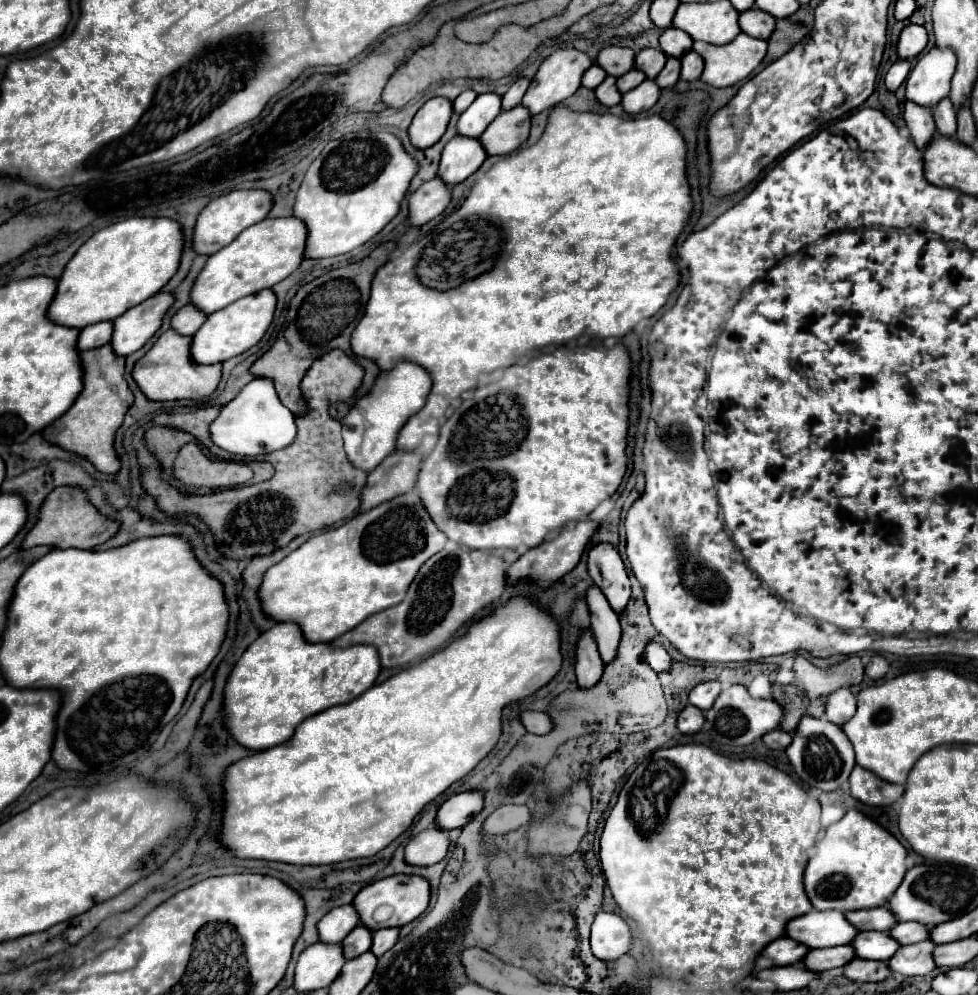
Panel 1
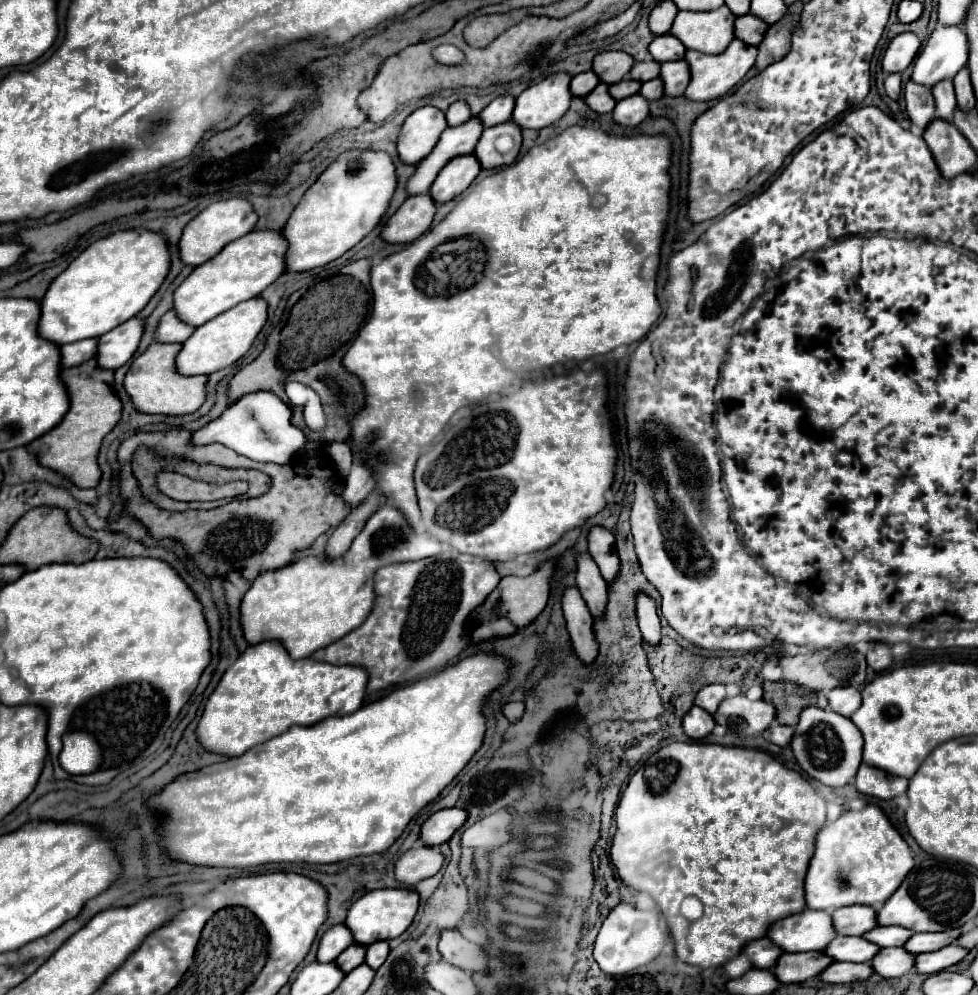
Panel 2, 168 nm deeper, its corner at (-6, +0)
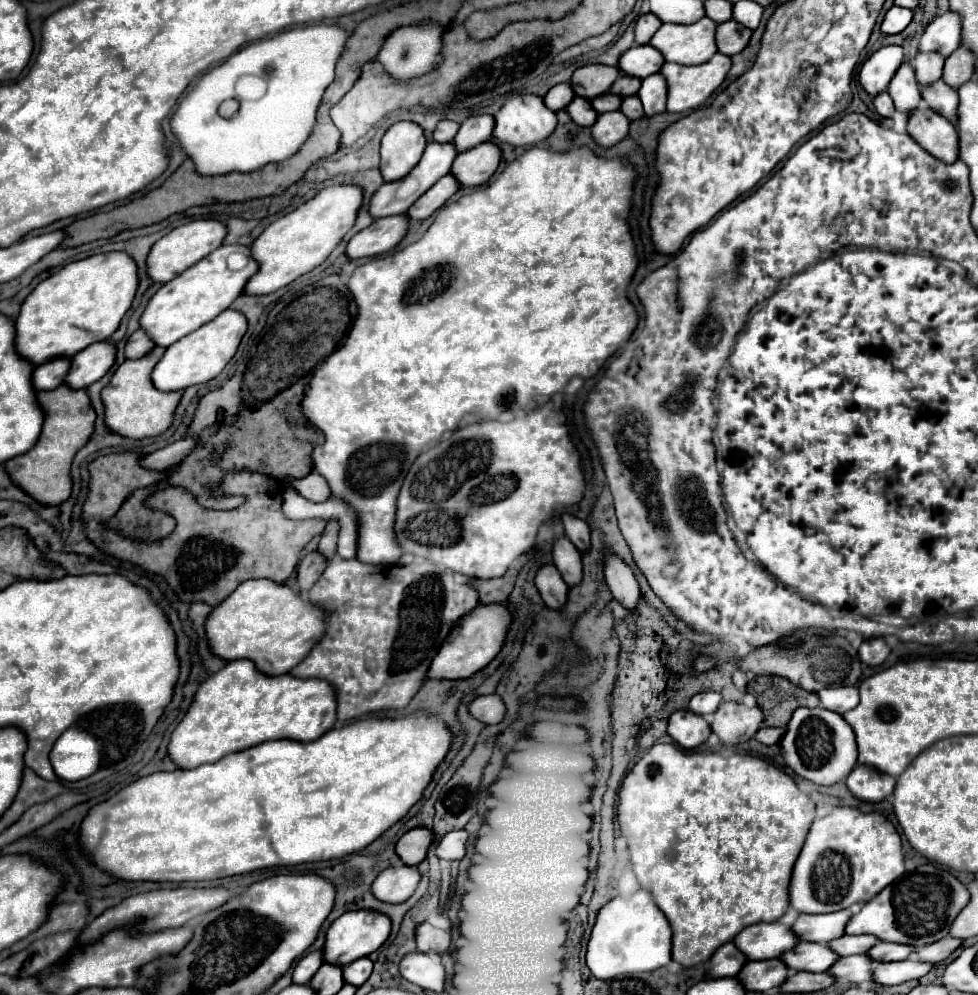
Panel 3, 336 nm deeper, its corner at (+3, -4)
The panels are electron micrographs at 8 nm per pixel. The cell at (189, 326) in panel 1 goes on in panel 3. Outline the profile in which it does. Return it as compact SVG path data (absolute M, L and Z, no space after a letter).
M138 329L130 335L130 339L126 343L126 357L138 359L138 357L144 357L146 353L150 353L152 349L154 349L154 341L148 337L148 333L144 329Z

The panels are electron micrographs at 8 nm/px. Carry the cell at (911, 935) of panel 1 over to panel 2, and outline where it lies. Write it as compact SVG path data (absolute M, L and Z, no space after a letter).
M875 927L875 931L867 931L863 939L875 943L877 947L903 947L911 935L913 933L903 927Z

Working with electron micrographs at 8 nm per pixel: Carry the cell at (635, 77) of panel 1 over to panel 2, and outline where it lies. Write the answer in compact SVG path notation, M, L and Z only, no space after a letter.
M623 79L623 81L615 83L615 85L609 85L609 95L611 95L615 101L621 101L621 99L625 99L625 97L635 95L635 93L639 91L639 87L641 87L639 81Z

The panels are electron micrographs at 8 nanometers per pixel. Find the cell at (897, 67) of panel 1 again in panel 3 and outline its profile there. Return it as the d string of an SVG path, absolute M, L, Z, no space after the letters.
M882 91L882 93L878 93L878 95L874 97L874 107L876 107L876 111L878 111L882 117L892 117L892 113L894 113L894 103L892 103L888 91Z

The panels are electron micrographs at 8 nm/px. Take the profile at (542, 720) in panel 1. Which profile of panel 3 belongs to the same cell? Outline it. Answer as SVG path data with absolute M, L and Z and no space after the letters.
M484 695L470 703L470 713L486 725L498 725L506 715L506 705L498 695Z

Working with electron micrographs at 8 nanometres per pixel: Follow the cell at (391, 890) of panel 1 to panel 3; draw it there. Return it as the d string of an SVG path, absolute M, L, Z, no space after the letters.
M358 909L358 911L346 911L346 915L340 915L326 933L326 945L324 945L324 961L338 963L340 967L370 955L376 951L390 935L392 921L388 915L372 911L372 909Z

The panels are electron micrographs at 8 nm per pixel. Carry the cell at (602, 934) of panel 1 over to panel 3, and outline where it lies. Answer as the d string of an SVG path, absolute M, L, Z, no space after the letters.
M638 889L630 899L616 897L600 909L588 941L586 965L596 979L612 979L622 973L654 971L668 965L672 959L670 937L672 929L666 917L654 905L650 893L646 889Z

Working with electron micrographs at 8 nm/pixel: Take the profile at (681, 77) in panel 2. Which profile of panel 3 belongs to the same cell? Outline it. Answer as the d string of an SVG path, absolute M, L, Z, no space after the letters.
M654 73L650 75L650 79L642 81L642 87L638 91L638 97L644 105L644 113L656 115L666 111L666 97L668 97L668 85L662 73Z

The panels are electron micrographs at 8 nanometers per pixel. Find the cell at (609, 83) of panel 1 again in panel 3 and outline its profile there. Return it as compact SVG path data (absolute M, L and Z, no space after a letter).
M586 97L572 99L572 103L566 107L566 111L570 113L572 121L582 125L582 127L592 127L596 117L598 117L598 113L592 109L592 105L590 105L590 101Z

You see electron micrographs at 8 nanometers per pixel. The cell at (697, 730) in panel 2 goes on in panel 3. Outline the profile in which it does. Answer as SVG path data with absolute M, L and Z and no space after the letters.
M676 711L668 719L668 735L684 749L696 749L710 735L710 725L702 715L692 711Z

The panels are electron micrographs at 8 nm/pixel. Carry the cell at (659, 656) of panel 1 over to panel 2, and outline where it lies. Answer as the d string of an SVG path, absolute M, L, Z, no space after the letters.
M639 593L635 601L637 601L637 621L641 635L643 639L647 639L647 643L657 645L661 641L661 625L659 625L655 601L645 593Z

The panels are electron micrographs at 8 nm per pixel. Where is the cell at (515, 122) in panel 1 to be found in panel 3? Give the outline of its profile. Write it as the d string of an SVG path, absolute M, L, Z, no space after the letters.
M484 141L470 151L460 153L458 159L454 159L454 167L450 169L450 173L460 181L460 185L482 185L494 175L500 159L502 149L492 141Z

